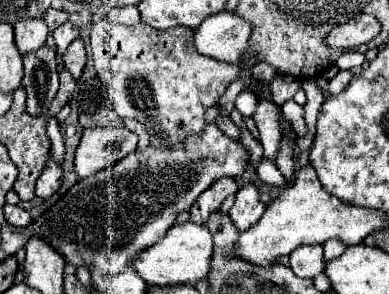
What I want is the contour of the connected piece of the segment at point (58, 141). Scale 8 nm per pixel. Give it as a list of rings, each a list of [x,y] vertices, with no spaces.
[[[56,119],[48,121],[48,133],[50,133],[50,139],[52,139],[52,157],[54,157],[56,165],[62,169],[64,155],[66,155],[66,145],[64,145],[64,135],[60,133],[60,127],[58,127]]]

